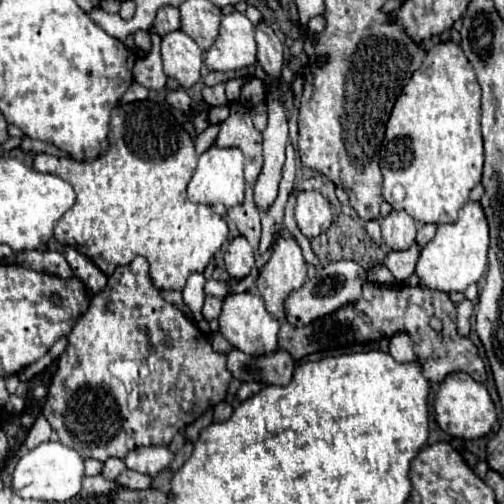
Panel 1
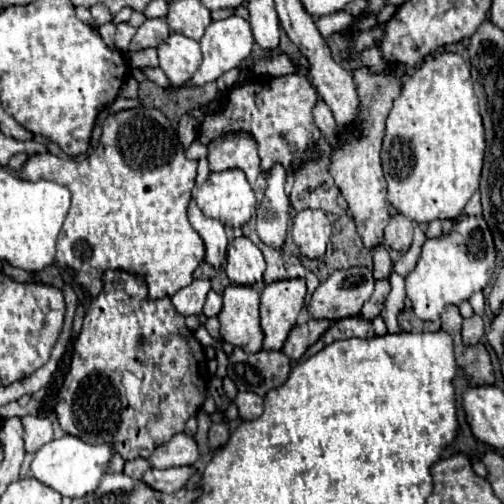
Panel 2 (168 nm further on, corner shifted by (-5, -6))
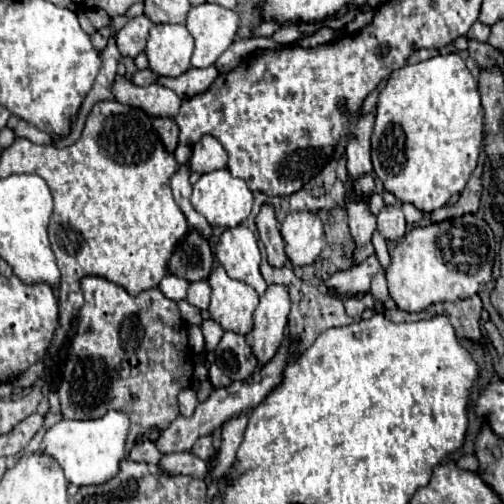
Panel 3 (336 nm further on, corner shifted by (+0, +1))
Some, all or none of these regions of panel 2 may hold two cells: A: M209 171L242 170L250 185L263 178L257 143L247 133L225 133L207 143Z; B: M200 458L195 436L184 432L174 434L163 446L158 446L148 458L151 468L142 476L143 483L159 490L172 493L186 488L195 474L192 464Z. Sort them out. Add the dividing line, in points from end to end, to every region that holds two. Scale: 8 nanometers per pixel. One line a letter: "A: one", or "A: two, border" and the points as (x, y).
A: one
B: two, border (191, 465), (185, 464), (163, 468), (151, 467)

